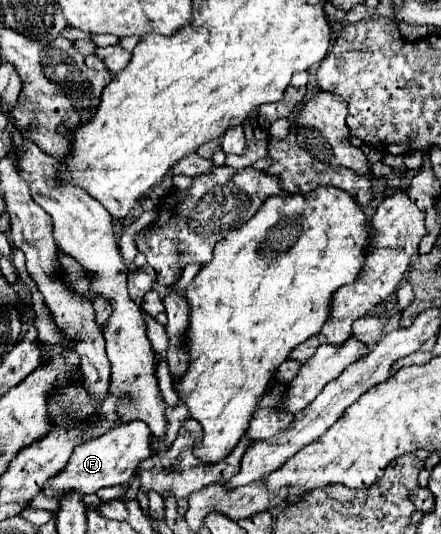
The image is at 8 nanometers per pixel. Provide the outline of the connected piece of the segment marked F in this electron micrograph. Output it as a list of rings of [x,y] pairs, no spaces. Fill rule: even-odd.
[[[129,422],[129,426],[119,424],[111,430],[107,430],[103,436],[91,438],[91,440],[75,446],[67,466],[59,474],[49,478],[41,486],[41,492],[49,498],[61,498],[69,492],[77,492],[81,496],[87,496],[87,494],[95,494],[97,490],[107,488],[107,486],[127,484],[133,478],[139,462],[145,460],[149,454],[151,454],[149,428],[143,422]]]

